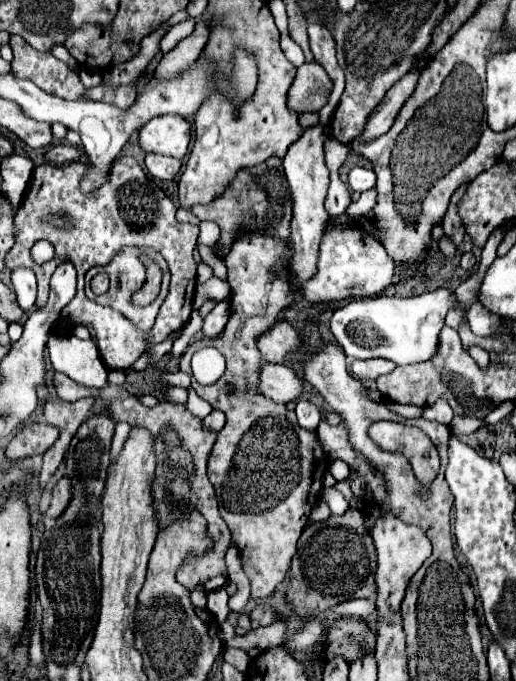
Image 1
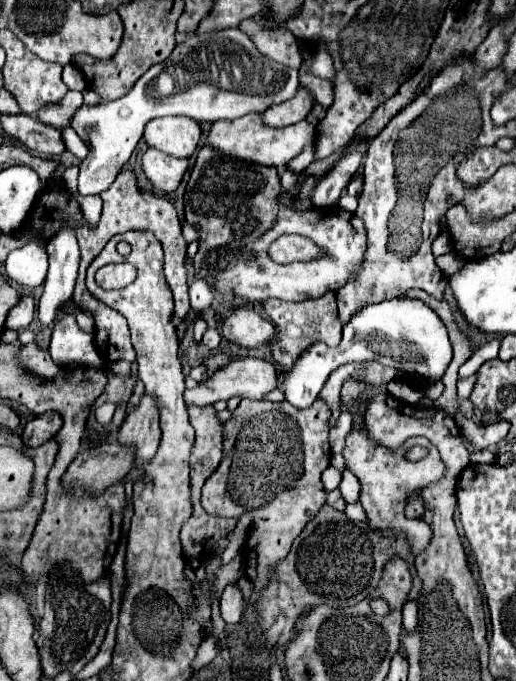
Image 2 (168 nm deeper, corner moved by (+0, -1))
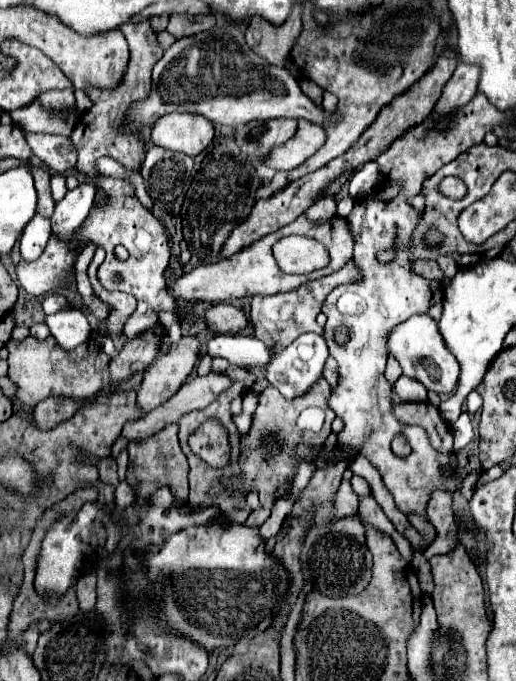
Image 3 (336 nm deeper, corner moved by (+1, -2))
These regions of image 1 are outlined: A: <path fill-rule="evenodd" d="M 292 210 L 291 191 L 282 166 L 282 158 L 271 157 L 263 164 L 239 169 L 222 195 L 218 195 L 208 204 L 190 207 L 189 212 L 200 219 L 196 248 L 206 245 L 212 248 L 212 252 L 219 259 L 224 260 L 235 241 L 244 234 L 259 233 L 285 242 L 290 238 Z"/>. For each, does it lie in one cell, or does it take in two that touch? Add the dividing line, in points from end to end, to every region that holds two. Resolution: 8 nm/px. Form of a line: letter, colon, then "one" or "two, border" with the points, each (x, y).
A: two, border (200, 222), (210, 220), (218, 227), (219, 234), (213, 248)

